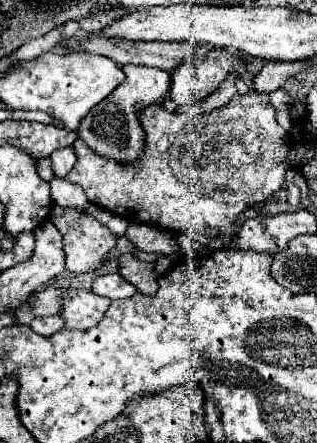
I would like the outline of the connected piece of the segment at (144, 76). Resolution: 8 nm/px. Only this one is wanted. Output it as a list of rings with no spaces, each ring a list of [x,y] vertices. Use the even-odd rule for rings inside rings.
[[[122,66],[126,74],[126,82],[120,84],[112,96],[104,98],[100,104],[96,104],[88,116],[78,126],[78,138],[88,144],[90,150],[94,150],[98,156],[108,156],[110,160],[116,160],[118,164],[138,164],[144,154],[144,128],[138,120],[140,112],[148,106],[160,106],[168,98],[170,88],[170,74],[158,68],[148,66]]]

